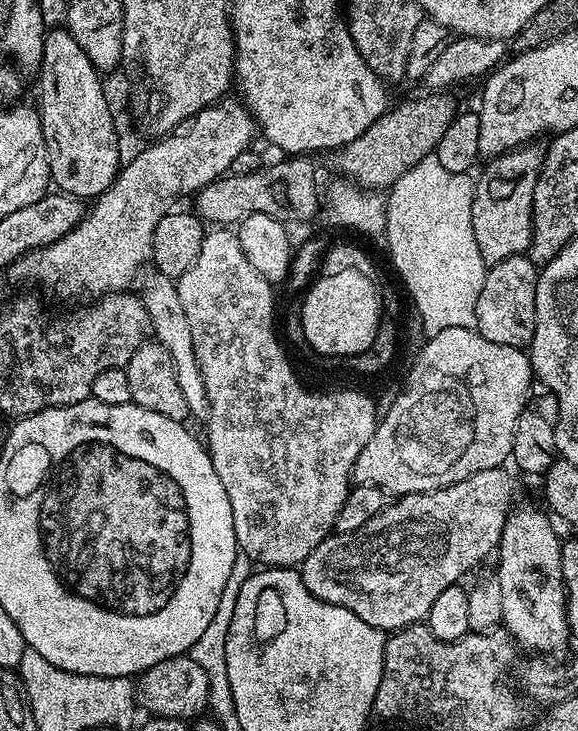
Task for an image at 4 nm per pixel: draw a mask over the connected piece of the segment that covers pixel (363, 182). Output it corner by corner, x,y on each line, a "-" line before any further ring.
448,94
424,95
428,96
420,96
417,100
404,100
401,104
393,103
366,131
358,134
358,138
354,138
342,148
335,149
334,156
339,175
351,183
359,184
365,190
387,190
394,182
398,182
398,178
402,178
402,174
406,174
406,170
414,167
415,163
433,155
438,146
438,138
446,134
446,126
450,126
457,109
452,108
452,100

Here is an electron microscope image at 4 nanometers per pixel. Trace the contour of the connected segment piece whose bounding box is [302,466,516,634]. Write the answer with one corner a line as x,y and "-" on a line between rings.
501,466
482,470
445,488
393,499
388,507
358,530
327,536
304,559
302,575
306,590
322,602
330,602
358,614
358,618
370,622
370,626
385,634
423,621
442,590
452,584
460,584
475,564
482,563
491,552
493,555
499,549
500,535
506,526
508,513
514,507
512,495
516,492
516,484
506,469

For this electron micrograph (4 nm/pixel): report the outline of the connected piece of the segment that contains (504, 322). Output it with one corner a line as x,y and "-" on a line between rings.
524,254
506,258
485,271
482,294
478,294
475,327
482,338
490,338
498,346
527,349
531,345
538,311
537,275
537,265

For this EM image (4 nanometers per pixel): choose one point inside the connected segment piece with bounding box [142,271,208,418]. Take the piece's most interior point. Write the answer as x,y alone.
170,328

